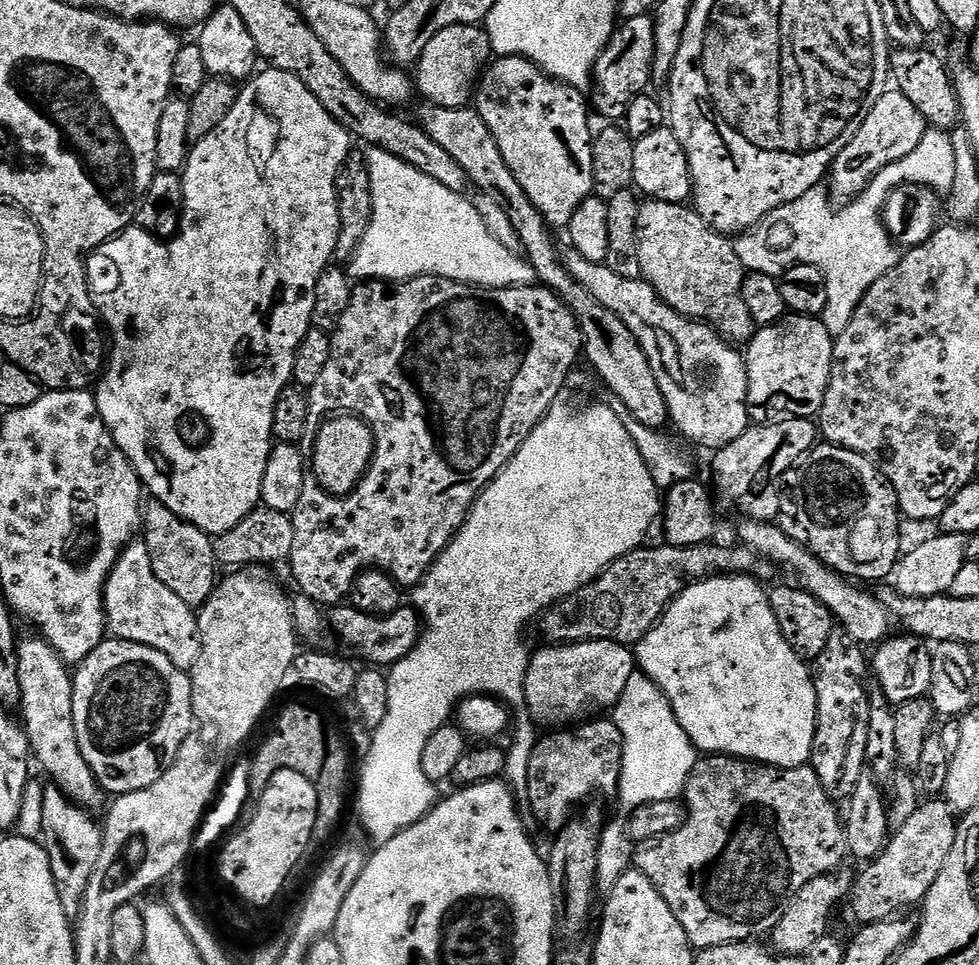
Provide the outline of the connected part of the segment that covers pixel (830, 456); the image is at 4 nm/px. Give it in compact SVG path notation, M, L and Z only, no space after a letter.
M820 442L808 453L803 468L796 505L792 512L781 511L778 517L782 531L845 578L856 582L884 580L887 576L889 579L902 555L902 513L894 486L890 486L877 464L854 450Z

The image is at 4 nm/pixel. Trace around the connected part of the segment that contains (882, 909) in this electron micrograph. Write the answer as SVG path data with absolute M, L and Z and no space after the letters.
M932 798L919 803L914 814L897 827L882 853L865 867L867 869L860 876L858 874L853 879L848 904L851 904L855 916L860 920L859 923L865 925L893 919L898 913L911 909L908 907L923 903L925 897L928 896L930 886L942 872L947 855L953 849L957 827L957 819L943 799Z

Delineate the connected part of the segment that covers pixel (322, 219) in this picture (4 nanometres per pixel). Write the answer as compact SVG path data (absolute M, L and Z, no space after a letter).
M277 68L257 71L239 89L234 110L230 110L230 114L222 118L222 126L191 145L188 160L182 169L184 221L180 224L179 233L171 240L161 242L140 227L133 226L113 240L106 241L87 259L88 293L92 296L92 305L96 307L101 321L110 333L107 367L103 369L94 388L98 414L122 454L126 454L126 458L134 466L151 499L162 502L167 508L174 510L178 518L198 526L213 538L221 536L226 530L234 530L234 526L238 526L238 522L242 522L242 518L246 518L246 514L253 512L260 504L262 474L266 474L266 462L274 443L274 406L278 402L278 394L282 394L282 390L292 380L296 351L302 338L306 338L308 329L312 327L318 278L330 267L336 255L340 233L336 179L342 162L346 162L348 153L353 148L353 137L328 113L326 106L322 106L322 102L318 102L318 98L314 98L314 94L306 90L297 76Z

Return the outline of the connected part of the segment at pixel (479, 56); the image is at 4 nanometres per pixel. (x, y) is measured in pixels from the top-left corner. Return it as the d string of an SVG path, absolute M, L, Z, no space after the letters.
M481 25L446 26L438 34L434 34L417 60L414 68L415 89L434 107L467 107L473 99L477 82L493 54L489 34Z

